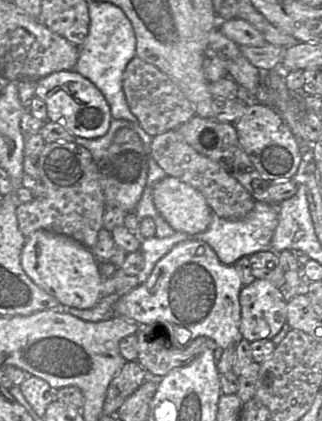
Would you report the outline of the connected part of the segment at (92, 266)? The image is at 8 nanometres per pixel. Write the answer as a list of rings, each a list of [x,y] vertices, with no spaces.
[[[45,229],[34,231],[25,238],[20,262],[26,275],[61,305],[89,309],[102,297],[98,261],[90,249],[68,236]]]

